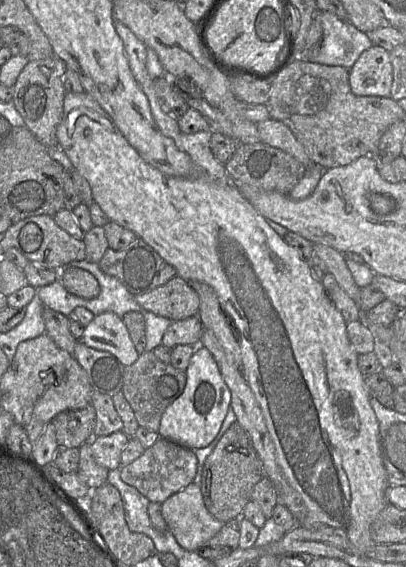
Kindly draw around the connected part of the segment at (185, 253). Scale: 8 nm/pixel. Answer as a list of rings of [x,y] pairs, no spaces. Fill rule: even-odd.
[[[115,20],[114,26],[117,34],[123,41],[130,70],[136,82],[148,98],[151,114],[155,123],[163,135],[171,138],[179,150],[189,155],[192,162],[191,171],[186,177],[174,177],[166,175],[146,163],[120,132],[112,117],[86,92],[65,93],[63,116],[56,128],[58,146],[69,158],[73,168],[88,181],[94,202],[100,206],[101,210],[111,222],[115,222],[134,232],[139,239],[142,239],[146,244],[152,247],[164,261],[173,266],[180,278],[187,282],[203,282],[216,292],[223,311],[230,318],[233,327],[238,334],[242,354],[241,372],[250,386],[262,412],[266,427],[274,443],[277,463],[283,471],[287,482],[298,492],[306,507],[307,514],[300,525],[311,531],[327,535],[338,535],[342,537],[345,542],[358,550],[366,550],[368,547],[377,545],[374,544],[371,538],[371,528],[381,511],[388,504],[385,497],[385,491],[389,485],[379,446],[379,423],[370,405],[371,396],[365,384],[365,378],[358,368],[359,355],[352,347],[347,336],[347,322],[328,297],[322,282],[318,281],[313,276],[311,264],[301,256],[297,249],[288,245],[284,241],[284,238],[279,236],[271,228],[267,219],[257,212],[257,210],[241,194],[239,189],[230,181],[225,166],[213,156],[210,149],[210,139],[213,131],[199,131],[192,134],[183,133],[179,129],[177,119],[163,111],[158,103],[155,93],[154,80],[149,76],[146,68],[147,47],[120,21]]]

